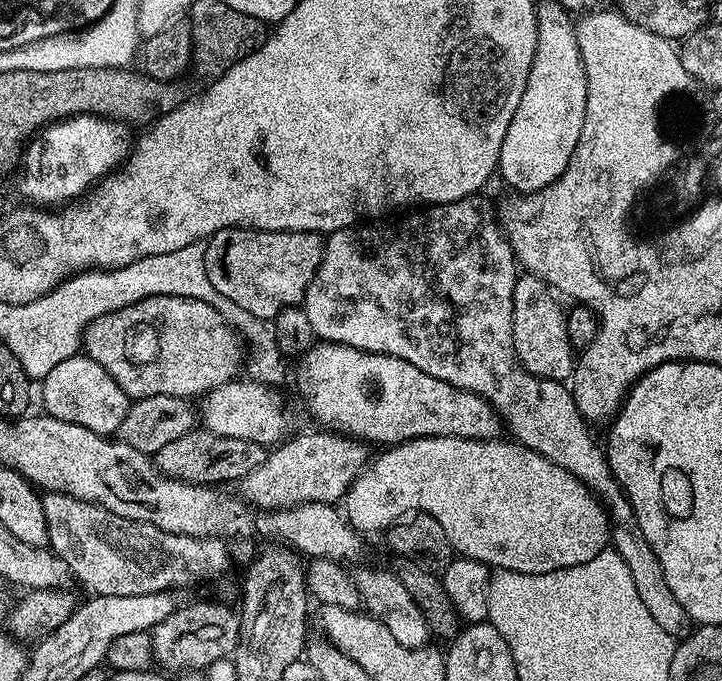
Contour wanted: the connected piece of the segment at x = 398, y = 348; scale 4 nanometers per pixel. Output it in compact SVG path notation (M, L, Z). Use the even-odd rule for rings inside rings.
M477 194L462 198L458 202L433 204L425 207L423 210L420 210L424 212L420 212L416 216L416 232L403 232L400 228L364 228L368 226L353 226L331 233L324 240L324 257L314 274L314 278L310 282L310 286L306 290L302 305L307 318L310 318L310 324L313 326L313 334L316 338L329 344L345 344L363 352L373 352L374 354L386 354L394 358L402 358L406 362L418 366L418 370L430 374L430 378L438 378L442 382L450 382L450 386L461 388L462 390L481 396L499 414L501 421L506 425L507 431L509 428L513 432L511 435L519 443L526 445L528 448L532 448L538 454L542 454L550 462L562 466L562 470L574 474L574 478L578 478L583 482L588 487L589 492L599 499L600 503L604 506L604 511L608 513L610 546L622 556L622 562L630 570L630 578L638 590L638 598L642 598L642 602L646 606L646 611L654 617L654 622L658 622L658 626L662 626L662 630L666 630L666 634L670 634L674 638L683 637L690 628L690 621L686 610L682 606L682 602L678 602L678 598L674 598L670 586L666 586L666 576L662 574L658 556L654 554L650 542L646 542L646 534L642 534L642 526L638 526L638 522L634 518L634 510L630 506L628 497L624 495L624 489L621 488L616 477L613 476L612 468L608 465L605 453L601 449L600 452L596 449L596 444L592 441L591 434L588 433L588 427L590 427L589 421L586 419L585 413L578 410L576 399L573 398L569 385L559 380L538 378L523 368L519 360L516 359L514 338L512 337L512 299L514 298L514 286L516 285L518 275L516 255L512 252L512 247L508 245L508 238L504 235L500 227L497 209L494 207L494 204L491 204L488 200L483 200L482 197L483 195Z

